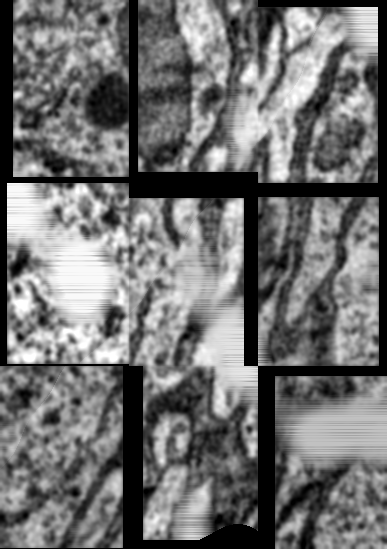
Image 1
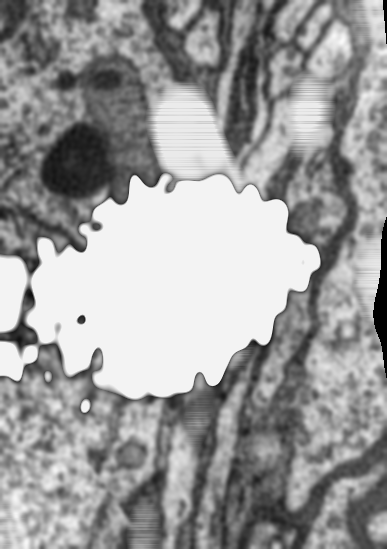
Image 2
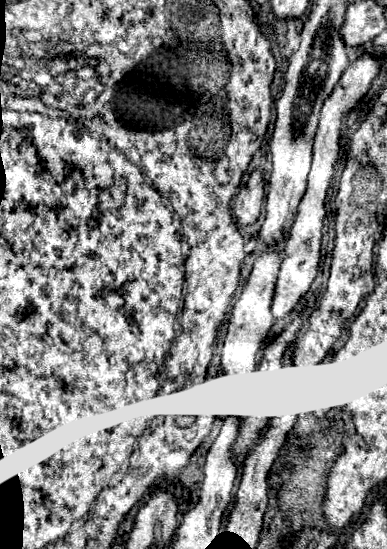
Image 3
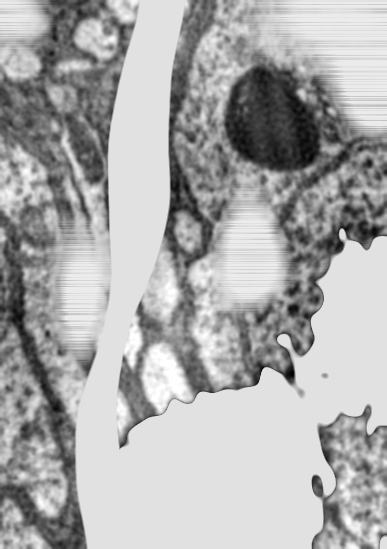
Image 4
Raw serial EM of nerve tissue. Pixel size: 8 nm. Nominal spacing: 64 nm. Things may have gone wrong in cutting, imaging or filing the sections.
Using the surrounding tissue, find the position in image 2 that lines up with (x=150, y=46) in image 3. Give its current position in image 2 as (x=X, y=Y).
(x=67, y=117)

